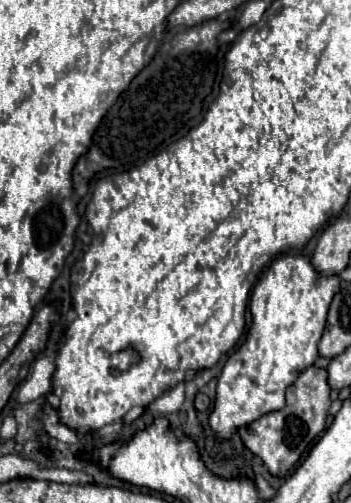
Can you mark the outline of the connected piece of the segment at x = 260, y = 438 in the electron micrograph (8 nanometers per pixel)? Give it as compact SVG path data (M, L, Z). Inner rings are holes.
M308 366L300 372L298 380L286 392L286 406L278 412L268 412L262 418L254 420L252 424L238 430L244 446L256 454L268 472L276 478L290 476L302 458L314 448L320 434L326 430L326 418L330 408L330 384L328 384L328 370Z

